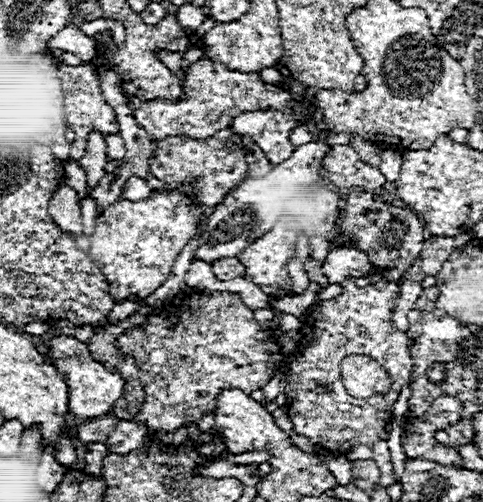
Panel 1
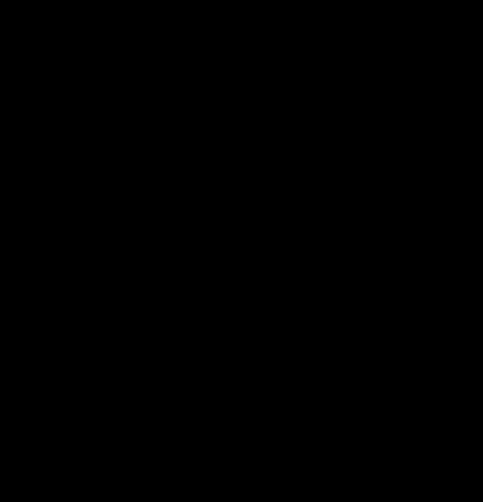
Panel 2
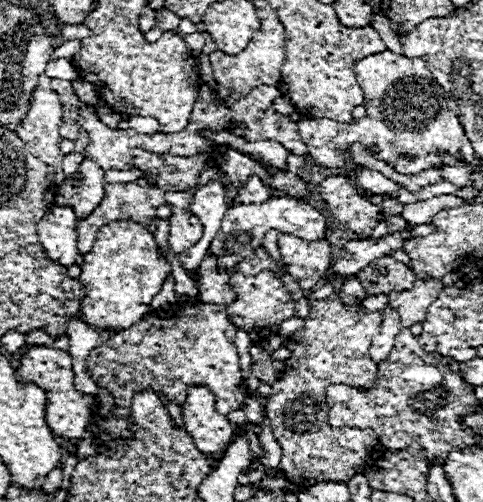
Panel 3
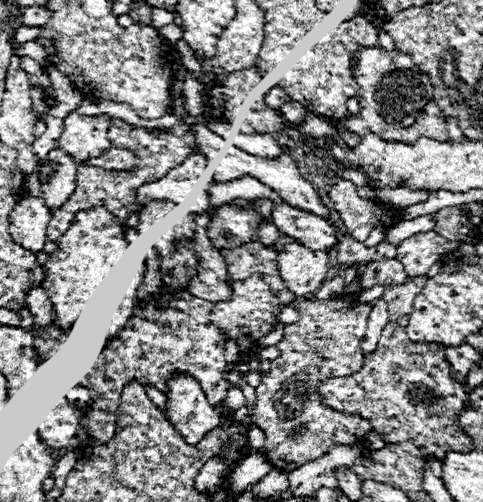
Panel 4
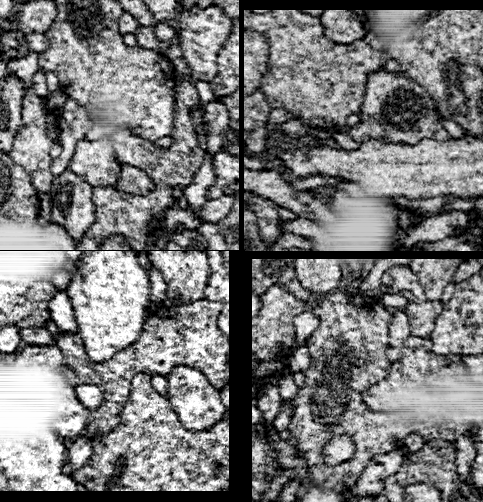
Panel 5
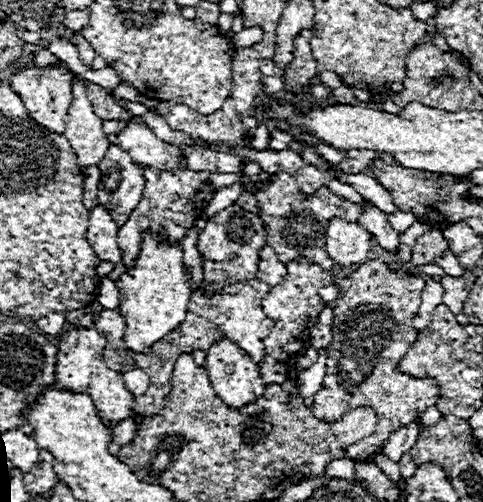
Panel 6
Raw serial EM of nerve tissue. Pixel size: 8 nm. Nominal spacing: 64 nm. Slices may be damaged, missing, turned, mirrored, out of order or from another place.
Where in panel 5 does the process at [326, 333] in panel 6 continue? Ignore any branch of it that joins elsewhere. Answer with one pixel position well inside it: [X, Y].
[301, 361]

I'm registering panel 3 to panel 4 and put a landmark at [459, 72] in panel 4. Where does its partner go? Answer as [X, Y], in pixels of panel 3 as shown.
[472, 83]

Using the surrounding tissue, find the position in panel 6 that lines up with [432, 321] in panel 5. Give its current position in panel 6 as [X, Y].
[465, 289]

